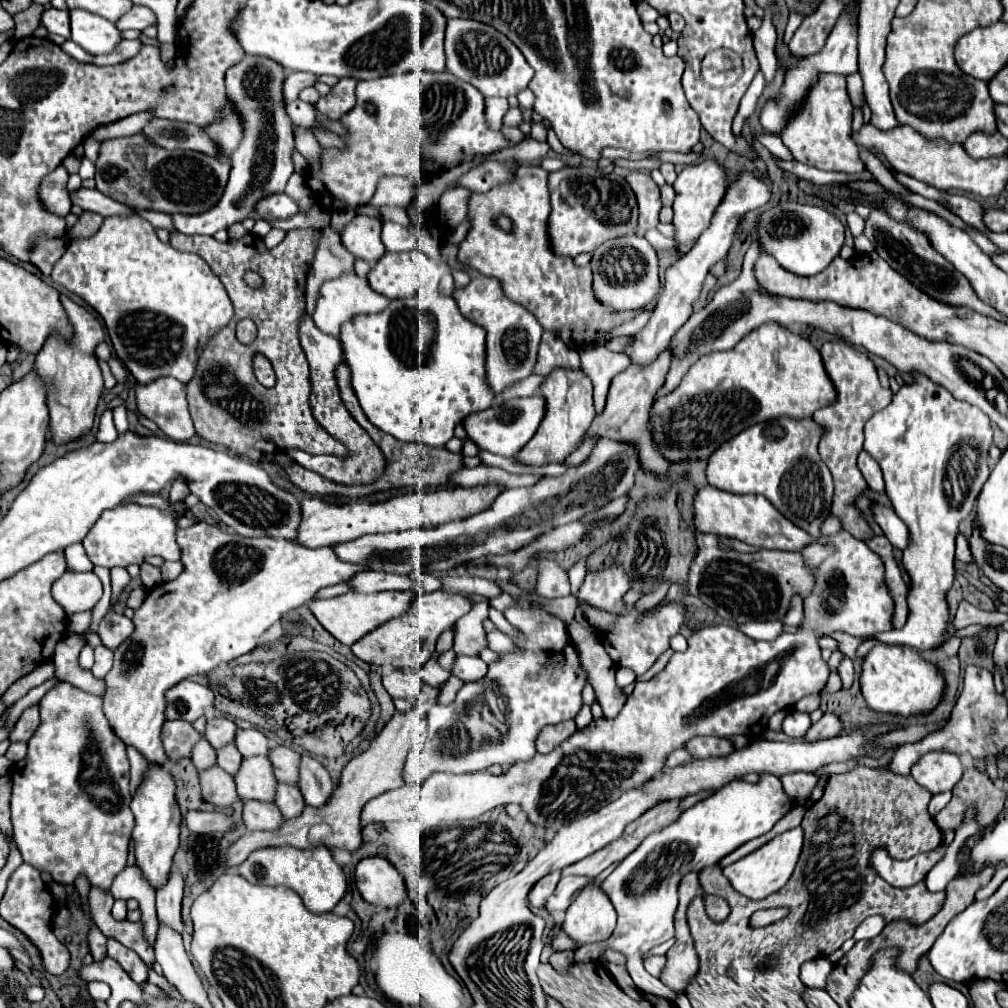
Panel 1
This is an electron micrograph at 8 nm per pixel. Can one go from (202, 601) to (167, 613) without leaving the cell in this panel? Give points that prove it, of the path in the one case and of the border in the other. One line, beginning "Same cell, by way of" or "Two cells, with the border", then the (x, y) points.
Same cell, by way of (181, 597)

